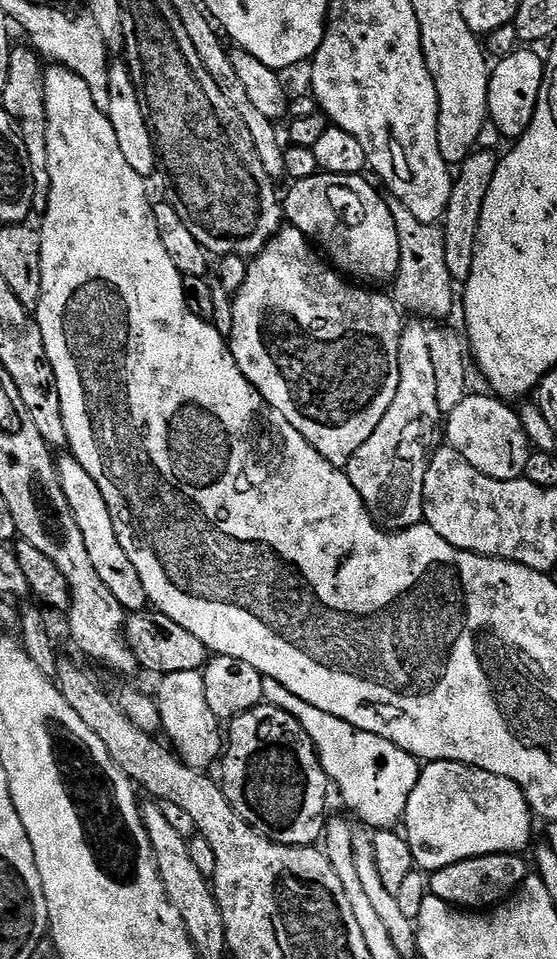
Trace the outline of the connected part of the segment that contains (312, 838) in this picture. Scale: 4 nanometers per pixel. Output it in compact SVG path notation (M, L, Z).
M261 702L257 708L246 710L246 714L235 716L226 728L226 747L222 753L222 765L224 764L224 780L222 779L222 787L226 798L230 802L230 806L234 806L234 810L242 819L246 821L254 830L258 830L266 838L270 838L279 844L286 846L294 846L295 848L307 848L315 845L317 841L323 837L324 825L326 823L326 815L324 811L328 808L328 788L330 790L330 781L327 774L324 772L317 756L316 745L307 736L306 730L303 729L291 714L286 710L278 709L274 705Z

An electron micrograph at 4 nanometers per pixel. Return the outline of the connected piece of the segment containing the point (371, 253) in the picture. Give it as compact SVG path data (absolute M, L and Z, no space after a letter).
M320 172L310 178L295 181L291 185L292 189L282 196L284 220L291 227L302 230L304 236L319 245L323 255L345 277L360 282L392 282L396 279L400 265L394 214L390 214L387 199L383 195L380 197L381 189L371 179L364 179L363 175L339 176Z

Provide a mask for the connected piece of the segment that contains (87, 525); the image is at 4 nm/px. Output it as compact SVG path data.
M65 454L56 460L56 473L62 486L62 494L66 494L66 502L74 514L74 522L78 522L78 530L82 530L82 542L86 542L86 550L90 554L90 562L93 563L98 578L105 582L127 613L143 611L148 604L145 586L138 570L126 555L126 550L122 550L118 534L114 534L114 522L110 518L106 498L102 498L102 490L98 490L98 482L94 482L94 478L86 474L82 462L78 462L71 454Z

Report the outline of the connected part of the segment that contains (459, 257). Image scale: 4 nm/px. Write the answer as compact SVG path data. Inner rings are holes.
M474 150L458 166L450 190L450 202L446 206L442 221L446 242L446 270L456 282L470 278L470 270L474 266L478 222L482 218L482 202L486 202L486 190L490 190L490 182L494 182L494 170L498 163L497 153L480 151Z

